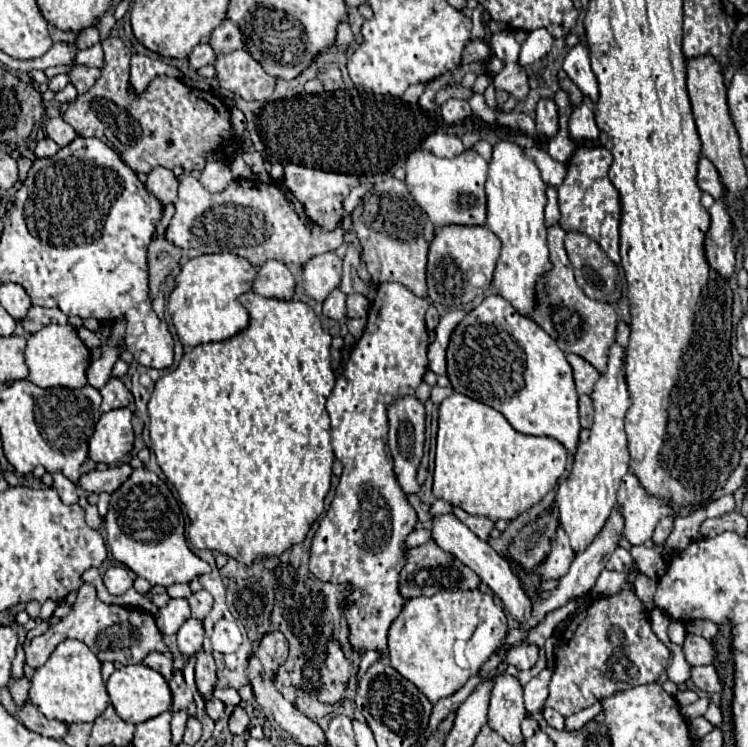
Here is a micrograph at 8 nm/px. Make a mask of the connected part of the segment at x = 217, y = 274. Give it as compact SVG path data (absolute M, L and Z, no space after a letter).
M203 254L183 264L177 276L177 286L169 296L169 312L183 346L199 346L205 342L221 342L233 338L249 326L249 312L241 306L239 296L253 290L257 266L241 256Z

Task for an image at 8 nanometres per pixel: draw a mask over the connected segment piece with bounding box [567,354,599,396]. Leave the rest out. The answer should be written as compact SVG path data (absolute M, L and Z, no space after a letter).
M569 354L569 356L567 356L567 362L569 362L571 368L573 368L577 394L579 394L579 396L581 396L581 394L591 394L593 384L595 384L597 378L599 378L599 372L597 372L587 360L583 360L581 356L575 356L575 354Z

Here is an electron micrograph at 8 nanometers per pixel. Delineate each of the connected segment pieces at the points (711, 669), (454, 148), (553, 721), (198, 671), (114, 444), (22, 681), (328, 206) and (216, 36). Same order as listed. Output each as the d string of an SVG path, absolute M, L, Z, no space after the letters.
M713 664L709 666L699 666L691 668L691 682L701 690L701 692L721 692L721 682L717 676L717 670Z
M435 132L435 134L427 136L421 146L425 150L431 150L437 156L443 156L443 158L452 158L465 152L463 142L457 136L451 136L445 132Z
M545 708L545 710L543 710L543 718L545 718L545 722L547 722L551 728L557 728L557 730L563 730L563 728L565 728L565 718L563 718L559 712L555 712L553 708Z
M201 648L201 652L197 652L197 664L195 664L195 680L197 680L197 688L201 692L203 698L207 698L215 686L215 660L211 652L205 652Z
M117 408L101 414L95 424L95 432L89 440L89 458L99 464L115 464L133 448L133 412L129 408Z
M17 678L17 680L13 680L13 682L9 684L9 692L11 692L11 696L13 696L13 700L15 700L17 706L23 706L23 704L27 702L29 686L31 686L31 684L29 684L27 678Z
M285 164L283 184L305 206L307 216L315 224L331 230L341 222L341 202L347 198L351 188L359 186L359 178L349 176L349 174L335 174L335 172L323 172L323 170L315 170L315 168L305 168L305 166L297 166L297 164Z
M223 20L221 26L217 26L211 32L209 46L215 52L233 52L237 48L243 48L243 36L241 36L239 28L231 20Z

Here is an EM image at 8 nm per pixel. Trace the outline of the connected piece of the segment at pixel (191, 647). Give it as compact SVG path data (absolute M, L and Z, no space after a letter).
M189 618L177 632L177 644L181 654L193 656L203 644L203 622L199 618Z

